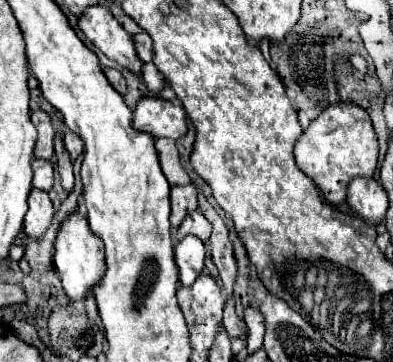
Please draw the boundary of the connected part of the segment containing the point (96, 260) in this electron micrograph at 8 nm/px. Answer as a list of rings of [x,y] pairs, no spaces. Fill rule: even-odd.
[[[75,210],[71,212],[59,226],[57,232],[57,240],[55,240],[55,256],[53,256],[55,268],[61,276],[63,288],[67,292],[67,296],[71,298],[71,302],[83,302],[85,294],[89,290],[93,290],[95,282],[103,276],[105,272],[105,256],[103,256],[103,242],[93,234],[93,230],[89,228],[87,218]]]

